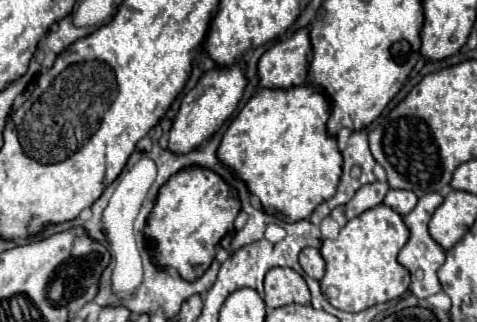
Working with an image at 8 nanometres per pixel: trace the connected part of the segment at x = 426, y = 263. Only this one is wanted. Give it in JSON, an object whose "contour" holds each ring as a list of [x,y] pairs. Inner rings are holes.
{"contour":[[[429,192],[429,194],[425,194],[425,196],[419,198],[417,206],[415,206],[407,216],[403,216],[403,222],[405,222],[405,226],[409,228],[409,240],[407,240],[407,244],[399,250],[397,262],[409,270],[409,274],[411,274],[411,286],[409,286],[409,290],[411,290],[417,298],[429,298],[429,296],[441,292],[441,282],[439,282],[439,278],[437,278],[437,270],[439,270],[441,264],[445,262],[445,252],[443,252],[443,248],[441,248],[441,246],[429,236],[429,232],[427,232],[427,224],[429,224],[429,220],[431,220],[433,212],[435,212],[441,204],[443,204],[443,196],[437,194],[437,192]]]}

